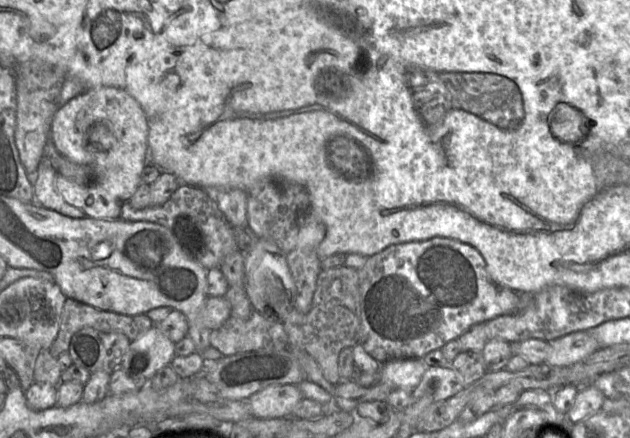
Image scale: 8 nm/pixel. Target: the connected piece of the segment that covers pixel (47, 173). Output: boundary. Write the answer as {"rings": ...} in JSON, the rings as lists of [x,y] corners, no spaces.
{"rings":[[[43,156],[36,173],[36,182],[33,185],[34,201],[46,209],[71,218],[85,217],[82,210],[67,203],[59,194],[55,186],[56,174],[49,160]]]}

